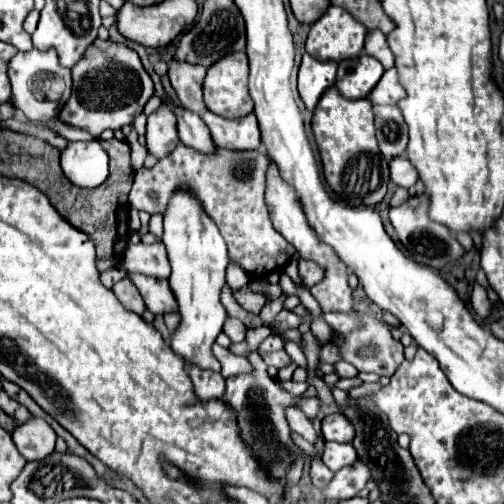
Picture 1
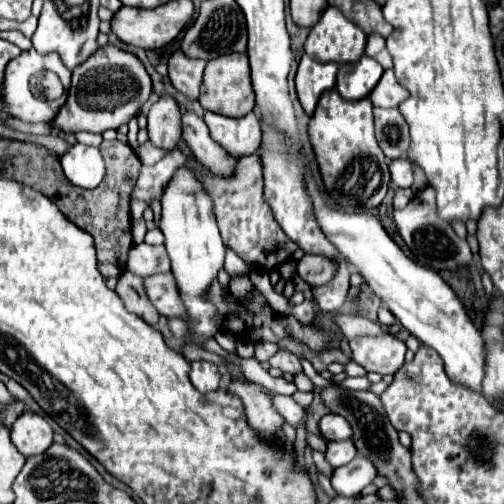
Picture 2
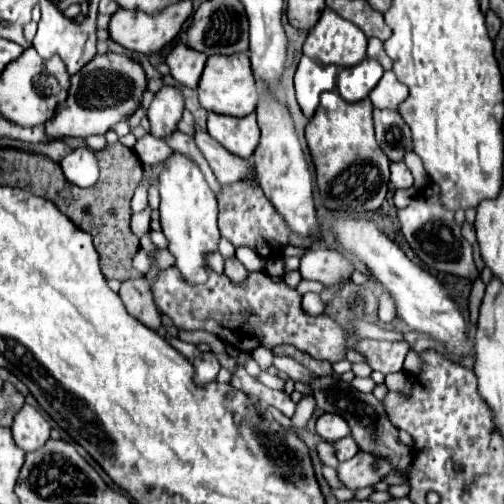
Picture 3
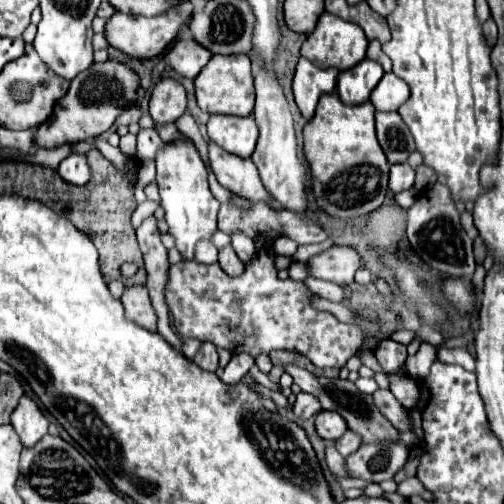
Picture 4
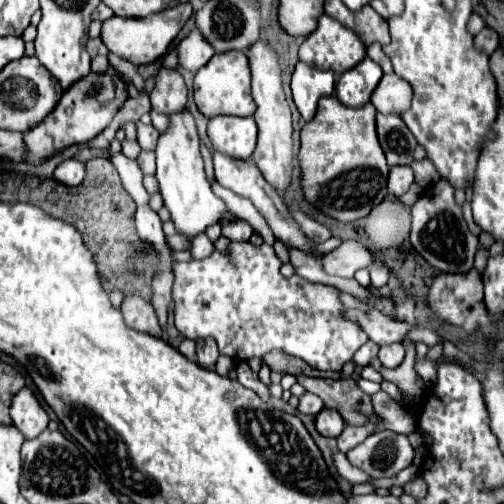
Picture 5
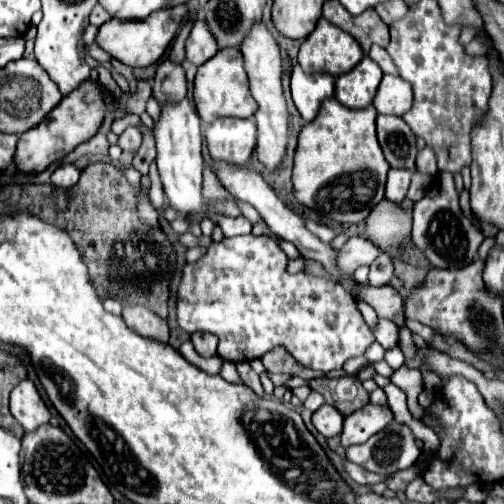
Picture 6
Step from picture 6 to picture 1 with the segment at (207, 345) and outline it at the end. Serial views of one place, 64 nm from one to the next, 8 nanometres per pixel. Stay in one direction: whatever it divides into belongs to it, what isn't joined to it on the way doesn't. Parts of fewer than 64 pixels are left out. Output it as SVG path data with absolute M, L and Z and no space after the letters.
M190 364L188 374L190 374L190 380L192 380L194 390L200 400L224 396L224 378L218 372L208 372L208 370L202 370L202 368L196 368L194 364Z

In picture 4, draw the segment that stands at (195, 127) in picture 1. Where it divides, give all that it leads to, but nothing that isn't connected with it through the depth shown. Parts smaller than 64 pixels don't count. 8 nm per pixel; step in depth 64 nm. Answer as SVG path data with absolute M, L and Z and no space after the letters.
M208 142L208 150L210 150L210 164L212 164L212 172L216 176L216 180L232 190L234 194L242 196L242 198L250 198L250 200L268 200L268 204L272 204L272 208L282 210L282 204L276 204L270 196L268 190L264 188L256 166L252 164L250 158L240 158L240 156L232 156L226 150L218 148L216 144Z

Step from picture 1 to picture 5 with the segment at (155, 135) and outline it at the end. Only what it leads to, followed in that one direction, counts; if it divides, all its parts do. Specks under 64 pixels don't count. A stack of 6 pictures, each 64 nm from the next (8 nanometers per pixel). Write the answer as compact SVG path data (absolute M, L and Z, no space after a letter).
M160 68L156 76L156 86L150 92L152 108L162 114L174 114L186 106L186 84L180 72L172 68Z

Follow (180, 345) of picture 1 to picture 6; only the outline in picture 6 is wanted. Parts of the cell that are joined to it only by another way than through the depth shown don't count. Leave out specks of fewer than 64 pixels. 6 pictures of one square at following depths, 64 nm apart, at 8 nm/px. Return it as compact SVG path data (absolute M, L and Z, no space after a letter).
M188 98L180 102L160 104L160 118L154 124L154 134L156 134L156 152L158 152L156 164L158 164L164 192L172 208L192 218L196 216L204 218L206 212L214 212L214 214L222 212L234 218L242 215L240 208L234 202L226 202L226 200L210 202L202 196L202 168L204 168L202 130L200 130L200 118L194 110L194 104Z

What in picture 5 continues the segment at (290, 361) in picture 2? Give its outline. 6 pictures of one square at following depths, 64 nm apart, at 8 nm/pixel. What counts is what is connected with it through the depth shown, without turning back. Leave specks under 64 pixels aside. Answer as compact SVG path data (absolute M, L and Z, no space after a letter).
M298 376L298 382L324 400L326 408L338 410L348 424L364 424L372 414L370 396L358 388L354 378L310 378Z

